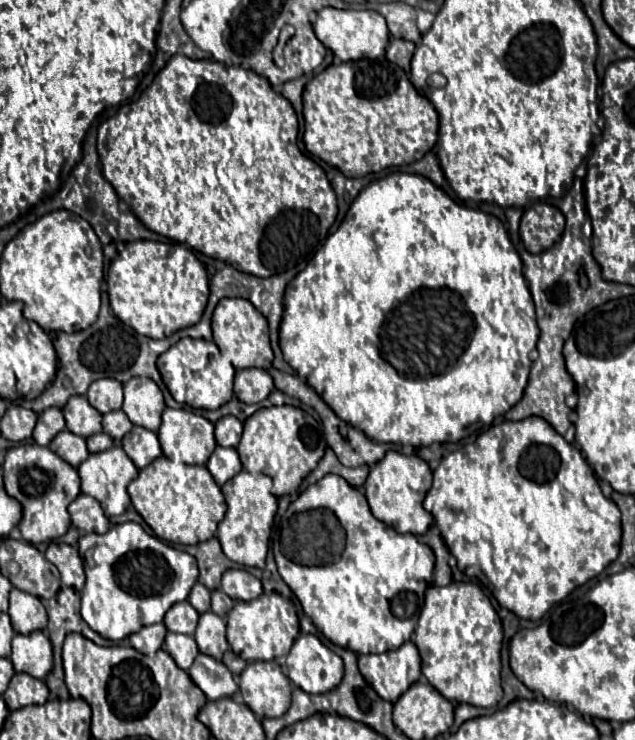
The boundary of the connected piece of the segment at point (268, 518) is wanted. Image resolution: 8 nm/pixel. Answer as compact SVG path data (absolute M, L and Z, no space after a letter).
M240 471L226 485L222 485L228 511L222 523L218 525L216 537L220 539L226 557L240 565L264 569L268 539L270 539L274 515L276 515L276 497L270 493L270 489L272 489L272 479L268 475L248 473L248 471Z

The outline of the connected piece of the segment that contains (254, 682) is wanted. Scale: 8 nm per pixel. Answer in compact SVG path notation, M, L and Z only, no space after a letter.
M254 661L240 675L244 703L258 717L280 717L290 707L290 681L276 661Z

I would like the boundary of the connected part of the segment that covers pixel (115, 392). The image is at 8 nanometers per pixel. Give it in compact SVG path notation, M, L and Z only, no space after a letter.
M98 379L90 385L86 399L100 413L108 413L122 407L122 383L116 379Z

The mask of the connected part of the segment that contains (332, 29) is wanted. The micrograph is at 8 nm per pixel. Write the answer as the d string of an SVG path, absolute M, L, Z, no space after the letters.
M324 7L322 11L318 11L318 19L314 21L314 33L322 41L322 45L330 49L342 61L356 61L362 58L377 59L380 55L384 55L390 41L386 19L382 19L382 15L370 9L356 11L356 9Z

